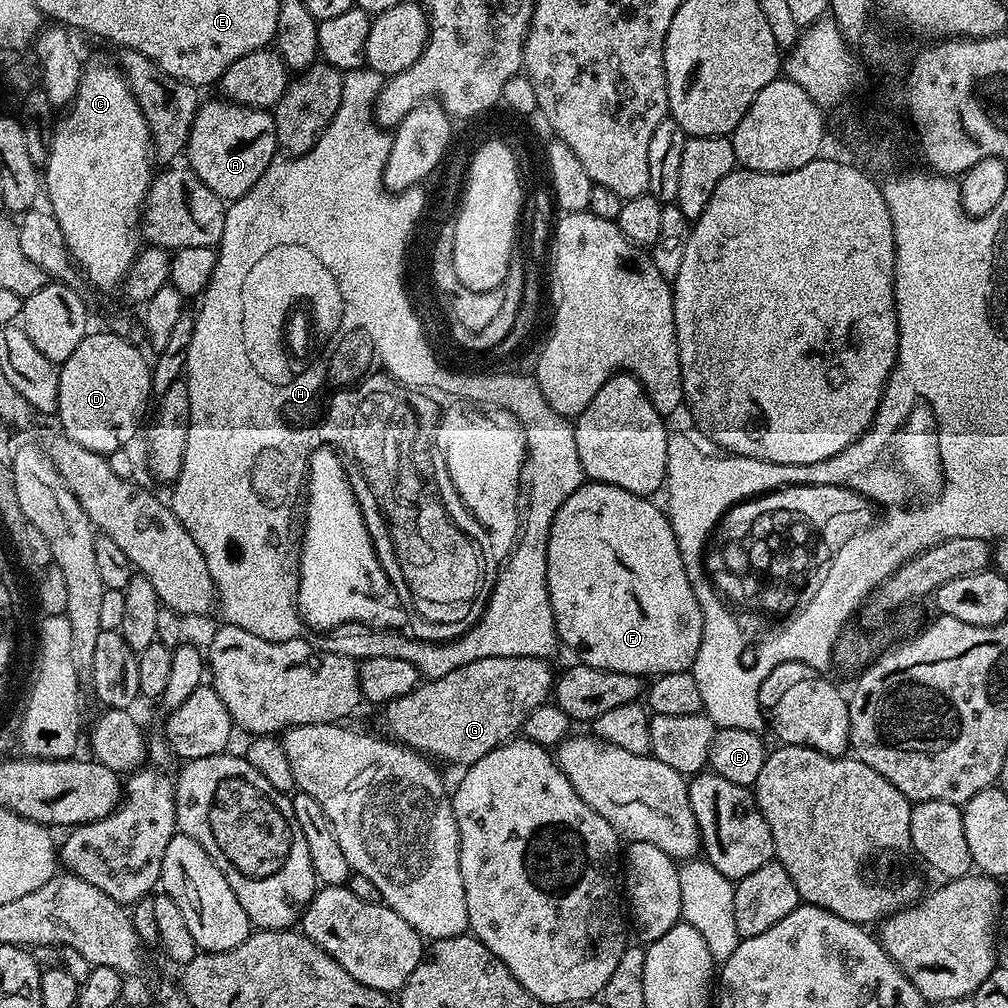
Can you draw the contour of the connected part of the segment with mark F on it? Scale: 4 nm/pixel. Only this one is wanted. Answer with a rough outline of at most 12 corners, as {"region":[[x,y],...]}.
{"region":[[585,482],[546,582],[579,663],[691,669],[704,619],[655,499]]}

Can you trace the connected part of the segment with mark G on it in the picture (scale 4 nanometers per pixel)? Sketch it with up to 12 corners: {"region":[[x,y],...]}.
{"region":[[478,658],[383,705],[385,733],[467,766],[549,703],[545,658]]}

